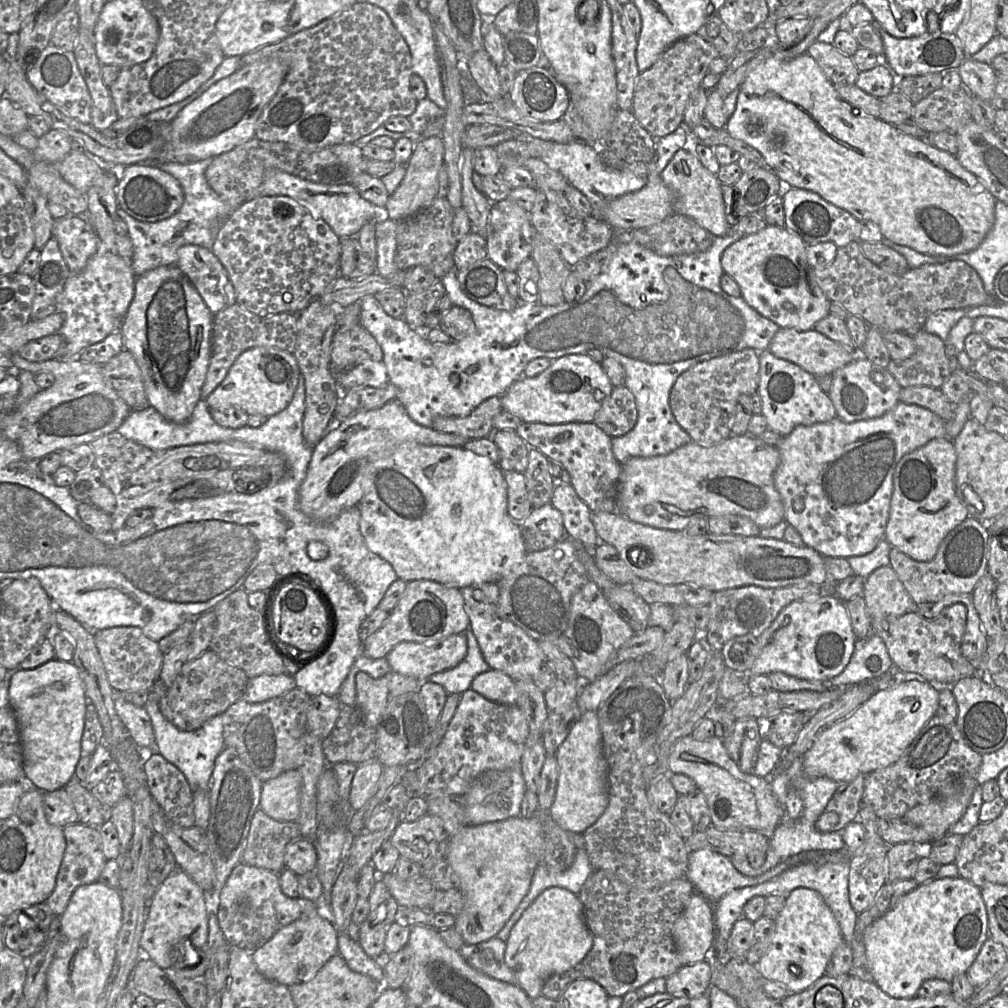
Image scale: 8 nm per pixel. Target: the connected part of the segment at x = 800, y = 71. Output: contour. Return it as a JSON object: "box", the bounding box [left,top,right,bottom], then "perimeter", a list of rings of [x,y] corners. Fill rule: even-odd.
{"box":[725,53,997,256],"perimeter":[[[808,53],[793,58],[769,57],[763,59],[747,73],[739,90],[735,110],[725,124],[725,130],[733,138],[742,140],[757,149],[769,166],[769,169],[777,175],[786,187],[802,188],[815,192],[826,201],[848,211],[857,220],[876,223],[884,239],[933,256],[954,255],[974,250],[982,243],[991,230],[995,221],[995,203],[997,199],[981,180],[963,167],[955,155],[938,149],[926,141],[926,139],[908,135],[900,131],[895,125],[885,122],[880,118],[857,112],[841,99],[835,85],[826,77],[817,62]]]}

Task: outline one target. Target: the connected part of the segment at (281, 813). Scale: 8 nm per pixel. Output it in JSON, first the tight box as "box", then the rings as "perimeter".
{"box":[261,770,302,821],"perimeter":[[[289,770],[263,783],[261,810],[277,821],[296,821],[300,815],[302,776]]]}

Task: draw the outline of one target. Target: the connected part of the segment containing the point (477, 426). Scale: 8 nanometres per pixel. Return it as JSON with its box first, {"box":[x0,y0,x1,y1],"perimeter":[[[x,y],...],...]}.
{"box":[434,396,503,440],"perimeter":[[[494,396],[482,402],[467,417],[443,417],[434,419],[434,430],[460,435],[468,440],[492,436],[493,418],[503,411],[501,397]]]}

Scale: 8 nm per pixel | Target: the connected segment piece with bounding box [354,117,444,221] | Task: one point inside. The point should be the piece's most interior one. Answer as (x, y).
(417, 190)

